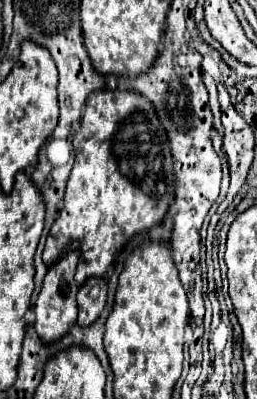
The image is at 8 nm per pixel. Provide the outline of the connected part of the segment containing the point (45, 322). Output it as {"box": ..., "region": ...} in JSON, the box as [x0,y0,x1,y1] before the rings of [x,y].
{"box":[35,252,79,344],"region":[[[77,252],[67,254],[65,258],[59,260],[59,264],[53,264],[49,268],[49,272],[47,272],[47,276],[43,280],[43,288],[41,288],[41,292],[37,296],[37,302],[35,302],[35,330],[37,330],[39,338],[43,340],[43,344],[51,344],[51,342],[63,338],[77,320],[75,294],[77,294],[79,286],[73,280],[77,258],[79,258]]]}

